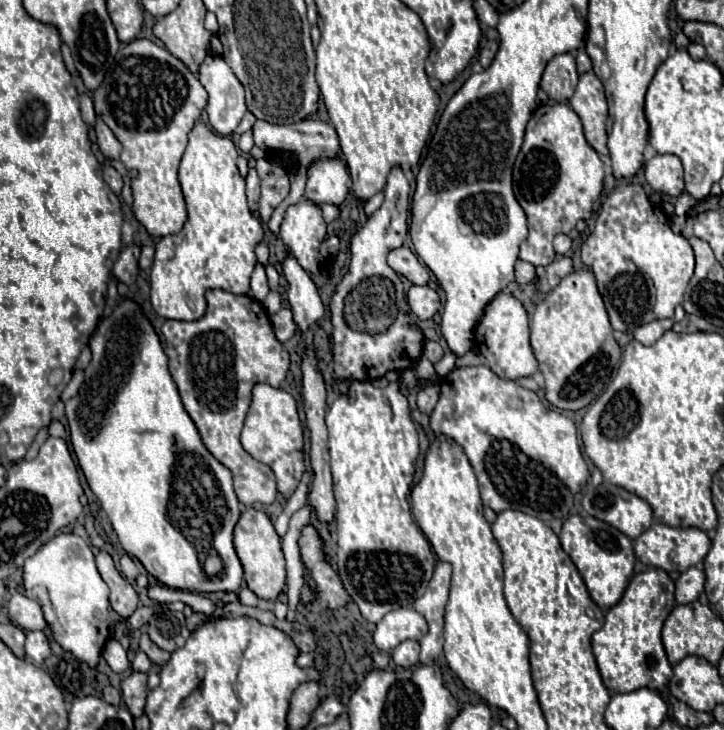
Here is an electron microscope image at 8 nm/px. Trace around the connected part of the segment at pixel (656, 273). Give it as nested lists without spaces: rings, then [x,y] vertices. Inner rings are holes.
[[[626,184],[624,188],[614,188],[606,200],[602,202],[602,208],[598,212],[594,230],[588,234],[588,238],[582,242],[580,248],[582,262],[594,272],[598,290],[600,286],[610,286],[616,282],[620,286],[624,276],[624,262],[630,260],[632,266],[642,270],[646,276],[652,278],[656,288],[656,302],[654,302],[654,314],[642,316],[646,320],[656,318],[672,318],[674,308],[682,302],[684,290],[688,286],[690,276],[694,274],[694,252],[688,240],[682,234],[674,234],[668,222],[668,216],[654,208],[640,184]]]

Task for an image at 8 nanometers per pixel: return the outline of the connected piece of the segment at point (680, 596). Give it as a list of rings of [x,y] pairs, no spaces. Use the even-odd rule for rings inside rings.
[[[696,566],[688,568],[676,580],[676,604],[690,604],[698,600],[702,590],[704,590],[704,572]]]

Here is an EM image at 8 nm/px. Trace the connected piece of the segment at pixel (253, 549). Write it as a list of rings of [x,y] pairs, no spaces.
[[[248,508],[242,512],[236,530],[234,530],[234,546],[238,552],[238,558],[244,566],[244,580],[246,586],[258,596],[262,602],[276,602],[278,596],[286,588],[286,562],[280,548],[280,538],[268,518],[266,512],[258,512],[254,508]]]

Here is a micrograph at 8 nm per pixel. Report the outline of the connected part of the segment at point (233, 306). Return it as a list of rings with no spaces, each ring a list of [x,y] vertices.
[[[208,290],[206,302],[208,308],[200,320],[166,320],[162,324],[170,374],[180,390],[186,412],[202,436],[204,446],[232,472],[238,500],[246,506],[268,506],[278,494],[274,472],[242,448],[240,432],[252,400],[252,386],[264,382],[278,388],[290,368],[290,356],[272,336],[268,312],[256,298],[248,294],[236,296],[226,290]]]

